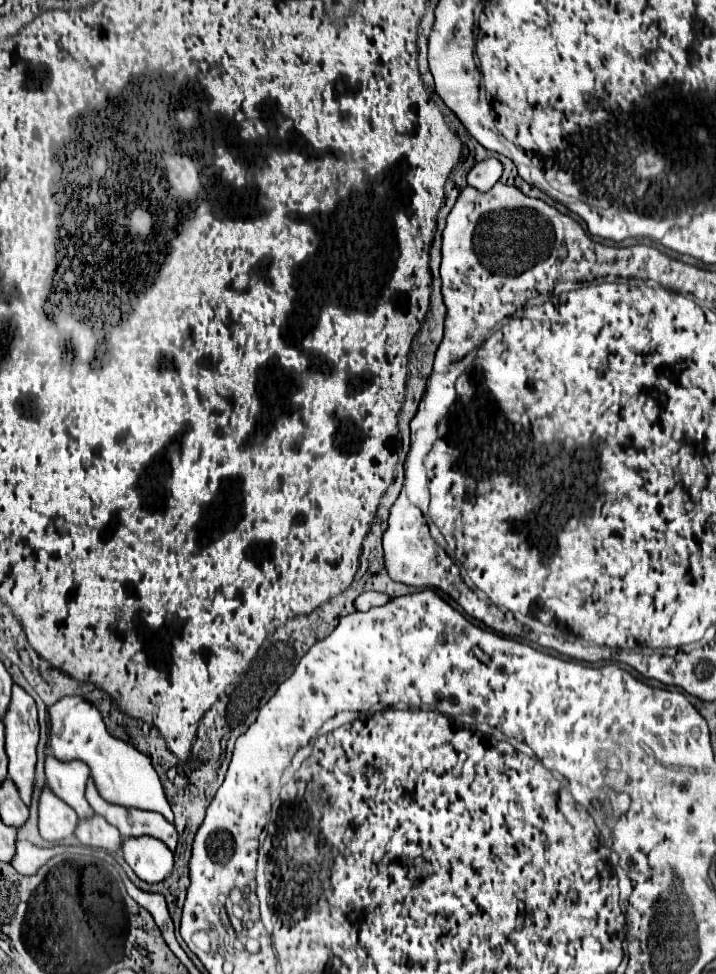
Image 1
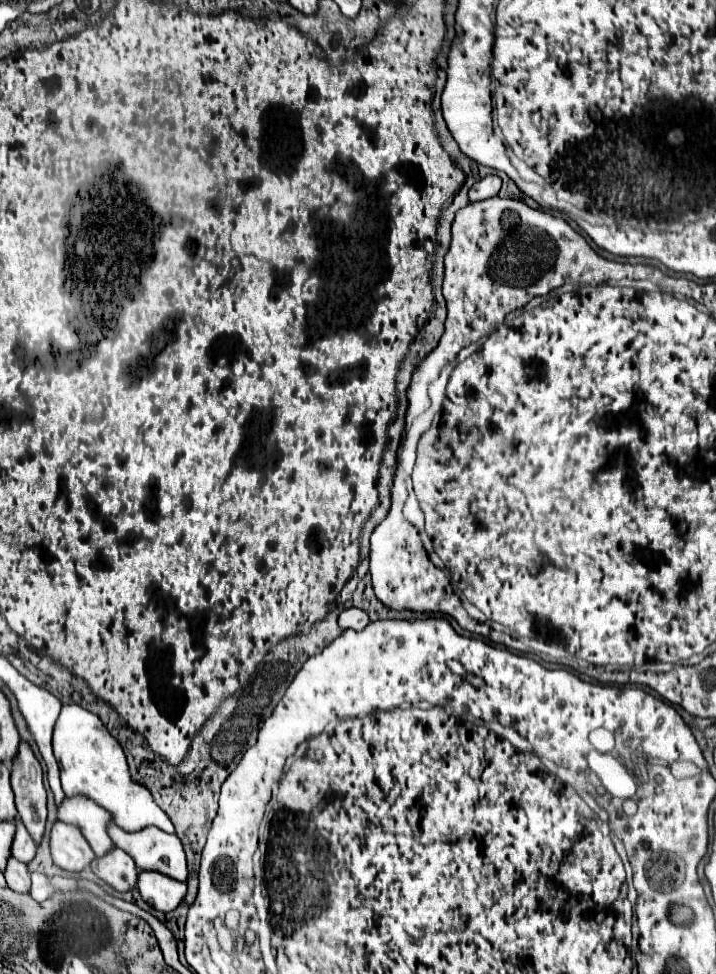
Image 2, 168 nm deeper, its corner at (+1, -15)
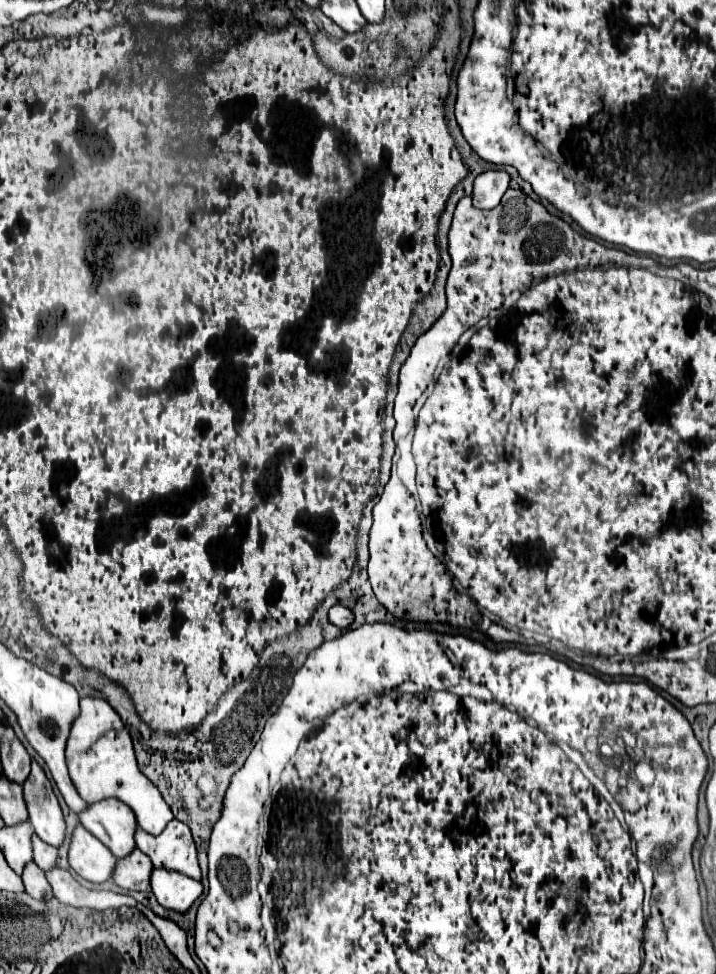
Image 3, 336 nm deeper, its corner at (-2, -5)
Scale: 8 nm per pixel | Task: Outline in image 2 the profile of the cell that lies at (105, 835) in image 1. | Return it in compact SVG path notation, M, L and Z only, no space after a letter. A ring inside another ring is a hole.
M113 847L103 857L95 857L91 861L93 873L107 881L117 891L129 891L137 883L139 869L135 867L135 861L119 847Z

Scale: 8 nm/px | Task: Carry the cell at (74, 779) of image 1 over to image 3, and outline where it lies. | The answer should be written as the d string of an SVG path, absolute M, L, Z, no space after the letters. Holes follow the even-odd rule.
M114 799L98 801L88 805L88 809L78 817L80 823L114 853L114 857L124 859L134 851L138 823L134 811L126 803Z

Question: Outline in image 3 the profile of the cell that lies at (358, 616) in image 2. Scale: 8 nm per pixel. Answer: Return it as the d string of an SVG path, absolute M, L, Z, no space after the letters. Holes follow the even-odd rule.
M334 605L330 611L328 611L328 621L340 629L346 629L352 621L354 621L354 615L348 607L342 607L342 605Z

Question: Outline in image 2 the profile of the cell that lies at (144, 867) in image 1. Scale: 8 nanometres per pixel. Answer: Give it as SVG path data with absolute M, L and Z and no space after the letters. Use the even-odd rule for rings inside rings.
M139 871L137 889L145 903L159 911L173 911L185 897L187 885L159 871Z

